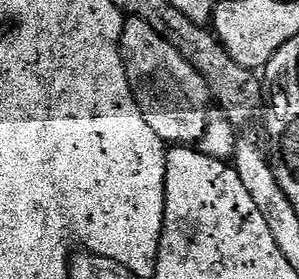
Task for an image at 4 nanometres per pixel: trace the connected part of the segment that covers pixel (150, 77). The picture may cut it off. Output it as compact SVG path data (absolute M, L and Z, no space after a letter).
M125 18L120 38L120 56L126 69L126 77L130 81L130 89L134 93L134 101L138 109L142 109L142 117L146 117L146 125L150 125L150 129L154 129L154 133L158 133L165 144L199 144L202 136L208 132L208 107L213 106L213 101L208 94L206 81L196 72L194 65L190 65L190 61L186 61L186 57L182 57L182 53L178 53L178 49L174 49L170 41L162 41L162 37L141 19Z

